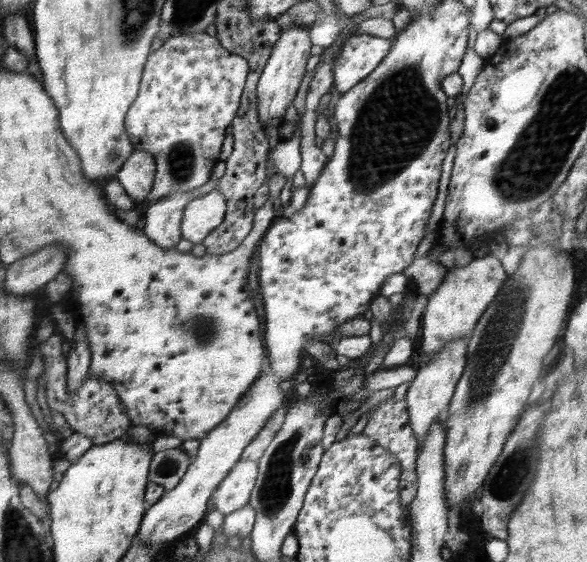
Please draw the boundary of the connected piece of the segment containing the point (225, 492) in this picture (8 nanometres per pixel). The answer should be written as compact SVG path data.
M238 461L214 492L214 509L228 515L249 503L257 481L259 462Z

